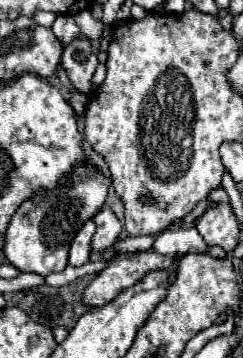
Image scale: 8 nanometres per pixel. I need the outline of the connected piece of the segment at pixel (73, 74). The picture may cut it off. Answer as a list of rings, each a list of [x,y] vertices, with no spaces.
[[[79,36],[73,42],[69,42],[61,54],[61,66],[65,68],[69,80],[79,92],[91,92],[91,76],[97,68],[97,56],[91,48],[89,38]]]

